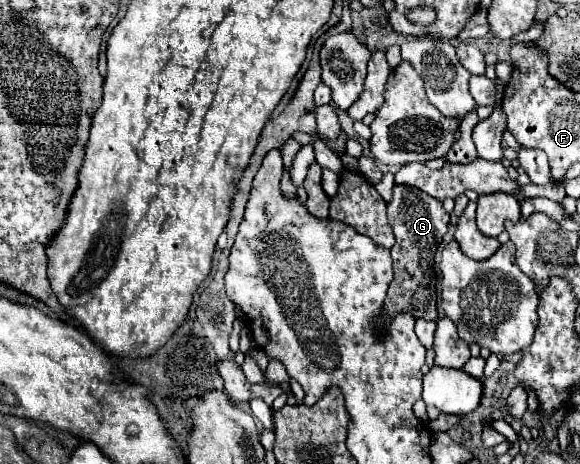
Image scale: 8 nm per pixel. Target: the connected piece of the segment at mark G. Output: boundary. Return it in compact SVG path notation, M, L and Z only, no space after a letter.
M394 185L392 201L388 203L388 219L396 237L392 253L392 265L394 265L394 279L388 287L386 303L384 303L384 315L376 321L380 325L390 323L392 315L398 315L402 311L412 313L414 317L432 319L436 321L436 273L434 273L434 253L440 245L446 229L448 229L448 213L442 209L442 203L424 191L418 191L416 187L406 185Z

